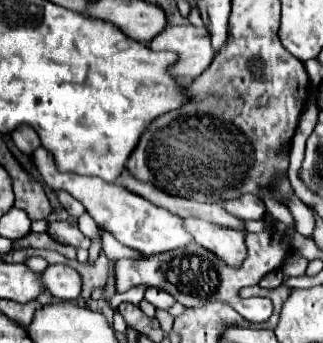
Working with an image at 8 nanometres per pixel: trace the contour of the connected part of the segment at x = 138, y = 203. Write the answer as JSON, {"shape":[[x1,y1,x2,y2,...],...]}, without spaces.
{"shape":[[37,148,33,152,31,160,33,160,33,166,37,168,39,176,43,178,43,182,49,188,69,192,75,200,79,200,85,206,85,210,97,222,97,226,101,230,111,232,123,246,129,246,129,248,137,250,139,254,159,254,159,252,165,252,165,250,187,246,193,240,189,236,189,232,185,232,181,218,177,218,169,210,159,208,159,206,151,204,149,200,125,190,119,184,105,182,101,178,85,178,85,176,79,176,79,174,73,174,73,172,61,174,55,168,53,156,45,148]]}

